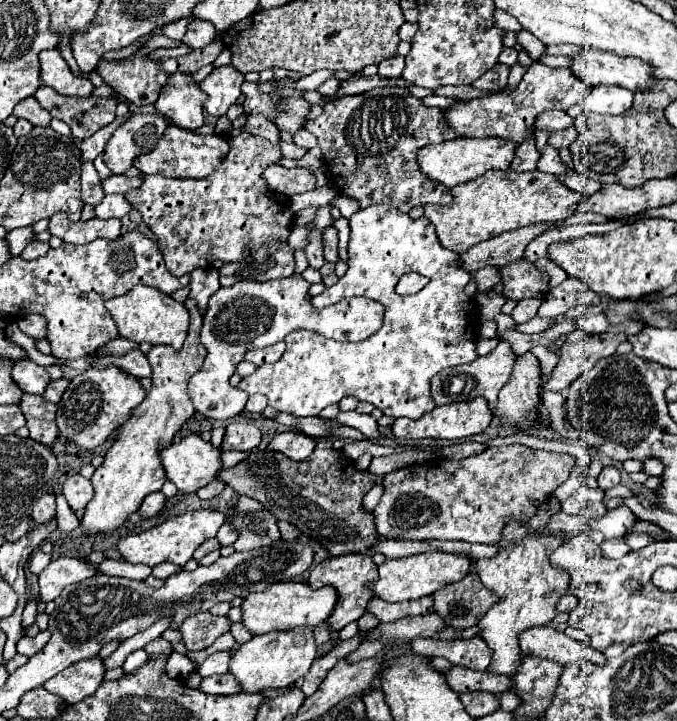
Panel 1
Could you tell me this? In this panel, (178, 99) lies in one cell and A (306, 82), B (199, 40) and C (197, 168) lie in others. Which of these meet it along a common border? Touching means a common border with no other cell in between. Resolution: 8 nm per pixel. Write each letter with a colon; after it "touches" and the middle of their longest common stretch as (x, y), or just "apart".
A: apart
B: apart
C: touches (181, 127)

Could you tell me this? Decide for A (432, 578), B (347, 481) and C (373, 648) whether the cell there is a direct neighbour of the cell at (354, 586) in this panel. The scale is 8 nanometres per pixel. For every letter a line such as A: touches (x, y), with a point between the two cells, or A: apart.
A: touches (374, 581)
B: touches (350, 553)
C: apart

